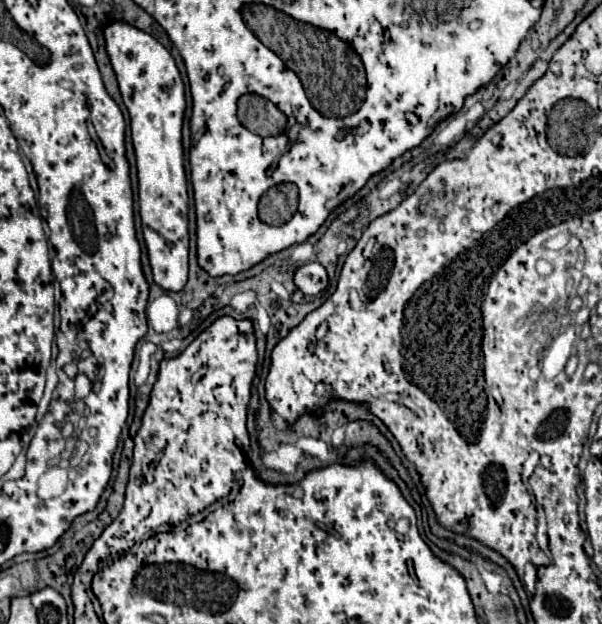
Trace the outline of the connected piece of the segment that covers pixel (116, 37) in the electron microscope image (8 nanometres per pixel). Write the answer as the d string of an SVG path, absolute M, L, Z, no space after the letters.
M111 19L103 27L105 49L117 75L119 91L131 119L131 135L139 177L139 215L149 251L153 281L163 291L181 291L187 283L189 233L187 233L187 177L183 167L181 127L185 89L171 53L149 33Z

